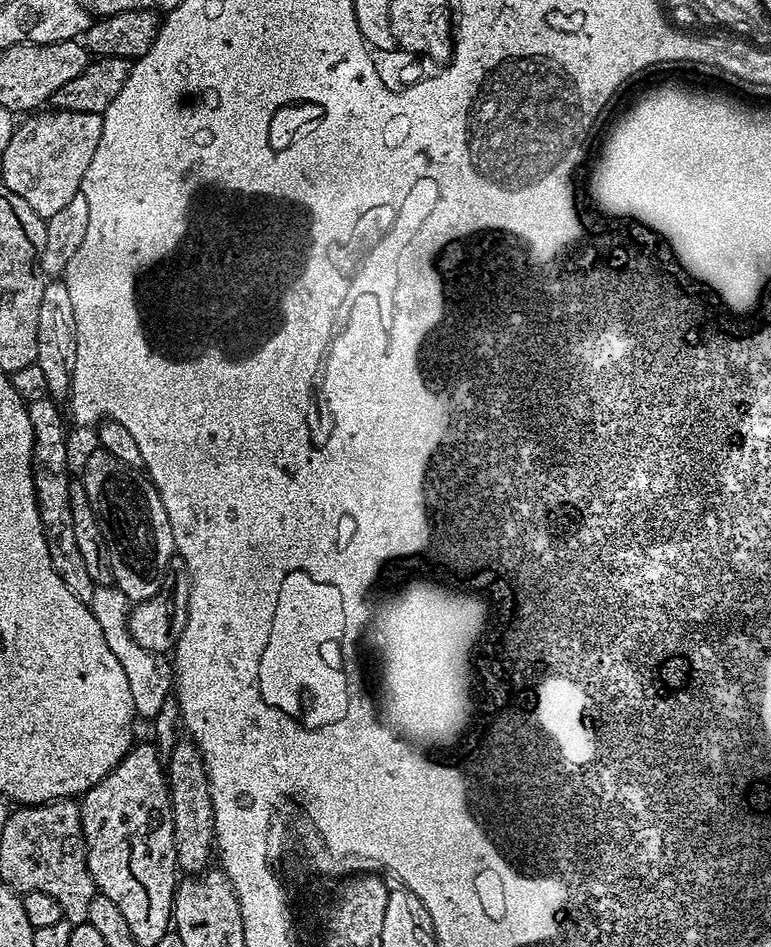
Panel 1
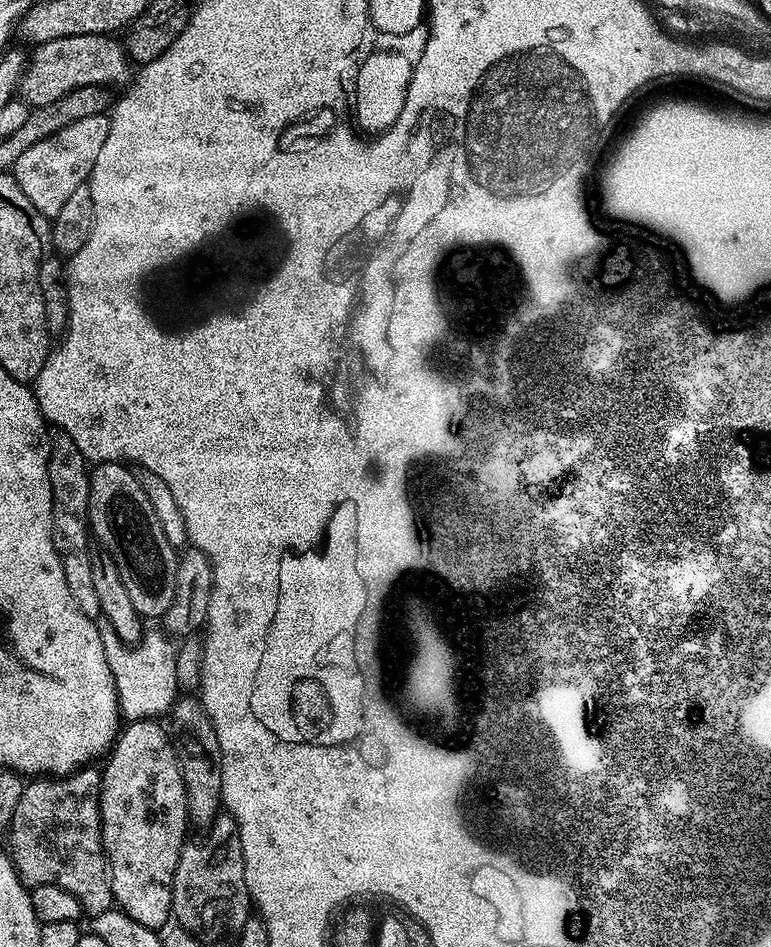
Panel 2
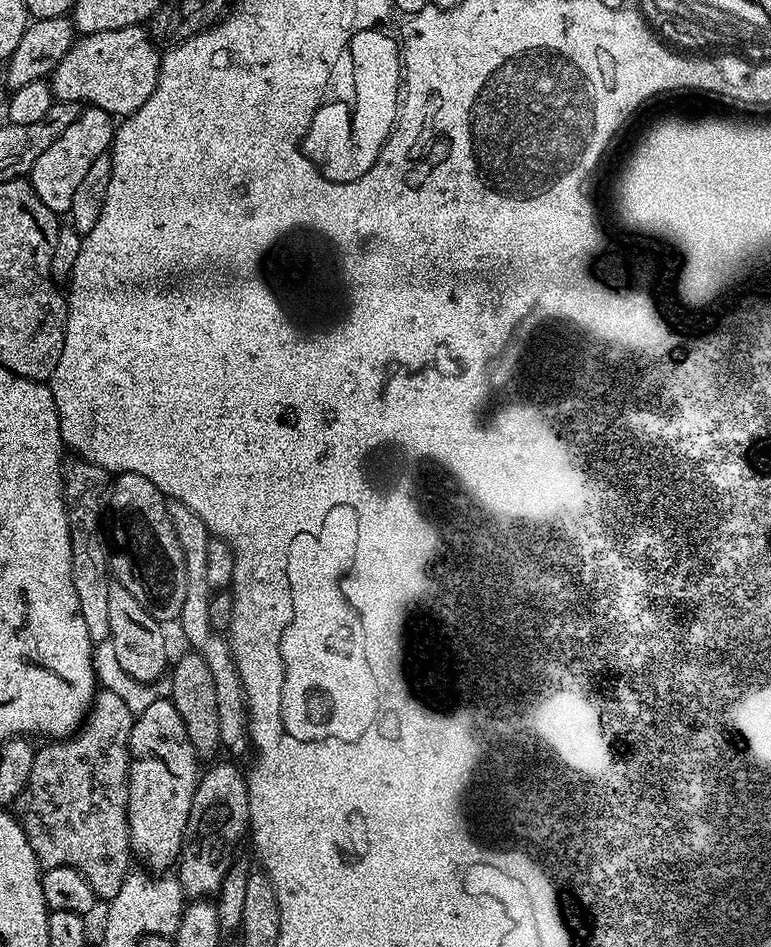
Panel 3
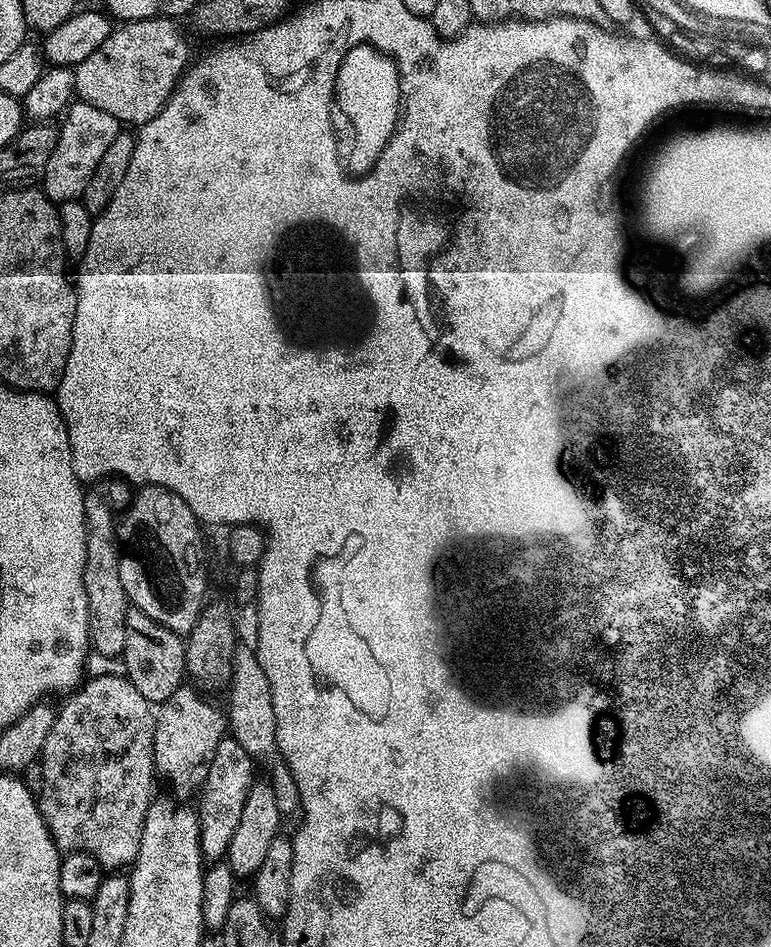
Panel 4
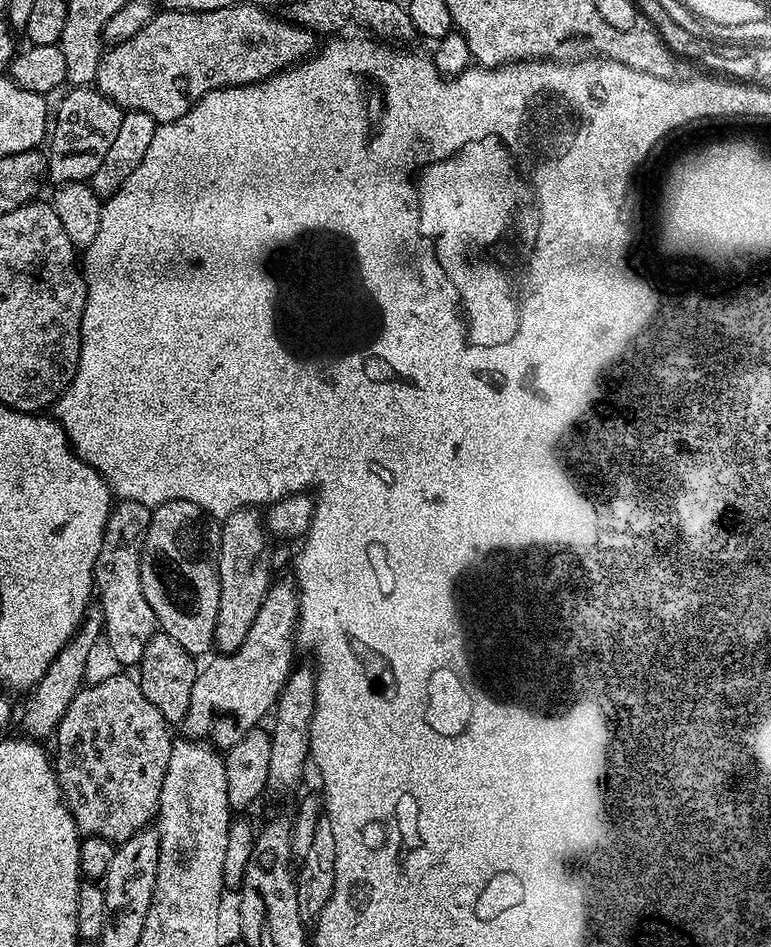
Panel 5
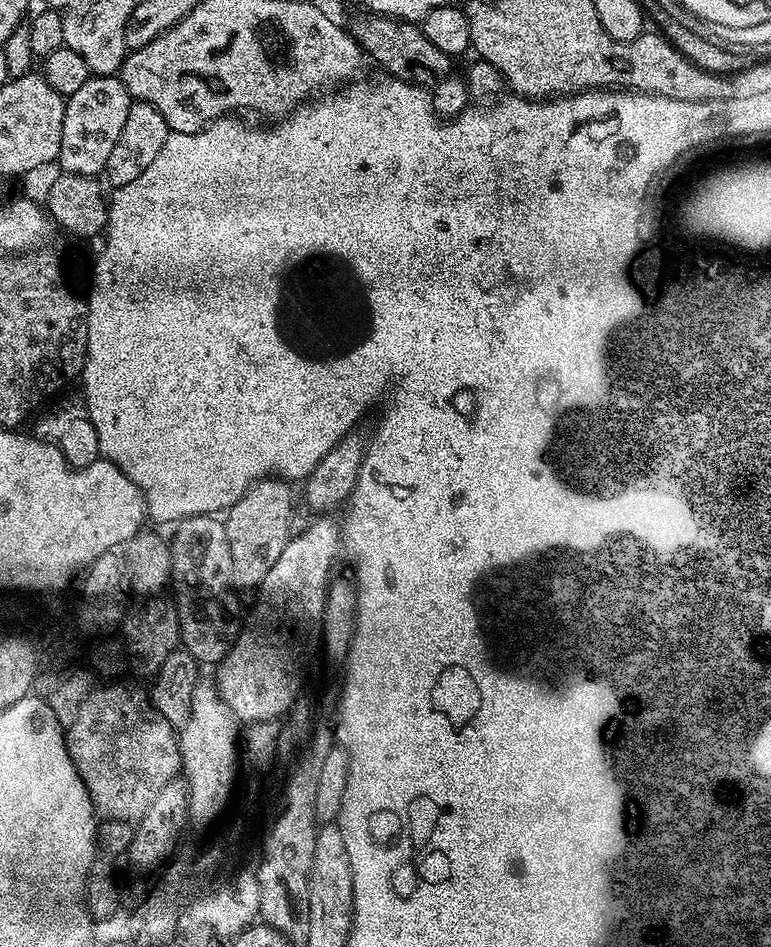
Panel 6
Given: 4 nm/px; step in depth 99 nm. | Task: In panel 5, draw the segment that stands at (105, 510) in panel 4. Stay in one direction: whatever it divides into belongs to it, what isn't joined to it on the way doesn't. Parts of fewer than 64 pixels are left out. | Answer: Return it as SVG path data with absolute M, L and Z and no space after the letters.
M121 499L113 507L104 531L102 550L98 550L94 592L98 606L104 615L103 639L108 641L109 650L122 666L135 665L140 657L140 644L135 638L145 639L155 625L155 616L142 594L140 578L140 549L144 532L152 517L152 509L137 500Z

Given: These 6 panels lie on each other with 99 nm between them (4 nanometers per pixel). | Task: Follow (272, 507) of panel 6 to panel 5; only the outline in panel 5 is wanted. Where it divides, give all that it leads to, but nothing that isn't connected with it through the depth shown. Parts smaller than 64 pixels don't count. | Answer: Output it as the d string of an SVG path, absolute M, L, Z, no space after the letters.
M255 507L239 508L238 511L223 517L219 529L220 549L216 555L216 565L220 593L214 648L217 653L230 654L238 650L238 646L242 646L262 602L268 597L274 575L272 576L272 560L268 557L268 529L264 526L263 515Z

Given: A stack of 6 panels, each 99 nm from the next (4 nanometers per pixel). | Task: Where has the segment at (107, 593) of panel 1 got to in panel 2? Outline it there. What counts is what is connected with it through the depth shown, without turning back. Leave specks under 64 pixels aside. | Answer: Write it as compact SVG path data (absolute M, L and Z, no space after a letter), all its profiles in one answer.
M101 621L98 627L111 676L114 678L121 715L130 722L156 720L167 715L178 698L178 691L176 692L178 660L172 644L174 642L160 631L161 633L147 633L139 644L125 645L109 622Z

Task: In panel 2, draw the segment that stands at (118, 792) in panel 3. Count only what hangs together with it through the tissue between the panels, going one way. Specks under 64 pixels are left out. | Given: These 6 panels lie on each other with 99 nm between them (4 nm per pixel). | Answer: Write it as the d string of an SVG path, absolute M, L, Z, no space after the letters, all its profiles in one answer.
M85 766L68 776L29 779L18 806L14 806L14 818L6 833L6 848L20 879L32 888L62 886L62 890L70 890L88 918L114 906L100 833L101 775L99 767Z

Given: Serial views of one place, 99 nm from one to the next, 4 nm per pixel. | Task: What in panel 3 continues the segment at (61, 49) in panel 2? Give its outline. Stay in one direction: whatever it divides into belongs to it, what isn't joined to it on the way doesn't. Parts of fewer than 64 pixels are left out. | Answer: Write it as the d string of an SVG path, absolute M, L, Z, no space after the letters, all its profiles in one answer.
M135 24L122 30L106 30L81 35L72 49L58 62L50 83L57 101L69 100L81 106L101 108L113 118L133 116L158 82L162 52L147 27Z

